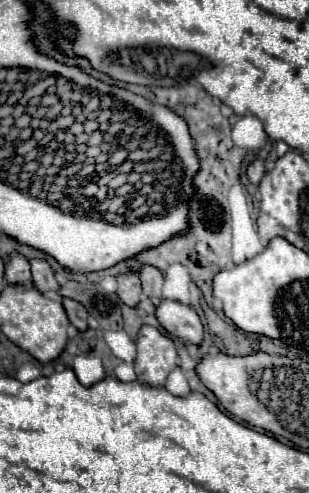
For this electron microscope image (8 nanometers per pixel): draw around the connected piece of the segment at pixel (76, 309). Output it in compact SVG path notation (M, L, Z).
M62 297L62 305L66 309L66 315L70 319L70 323L78 329L78 331L84 331L88 325L86 325L86 307L80 303L80 301L74 301L74 299L68 299L68 297Z

